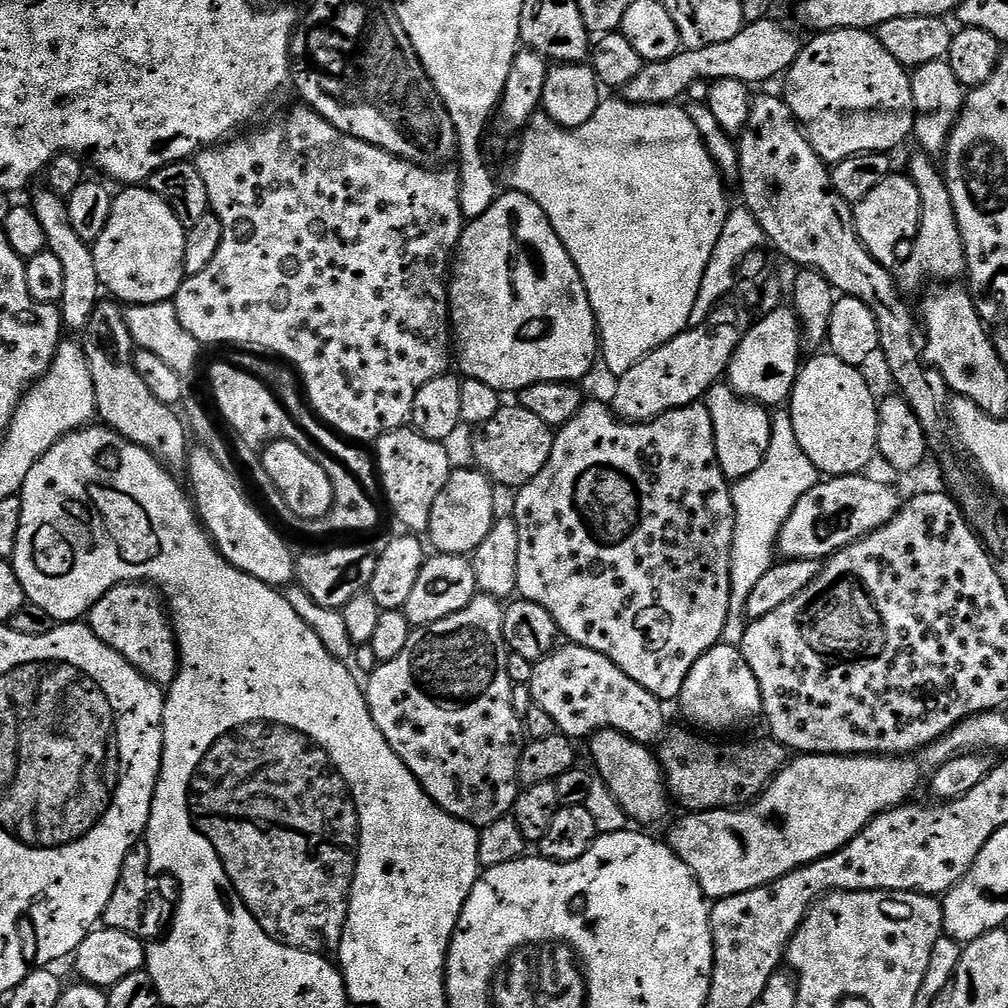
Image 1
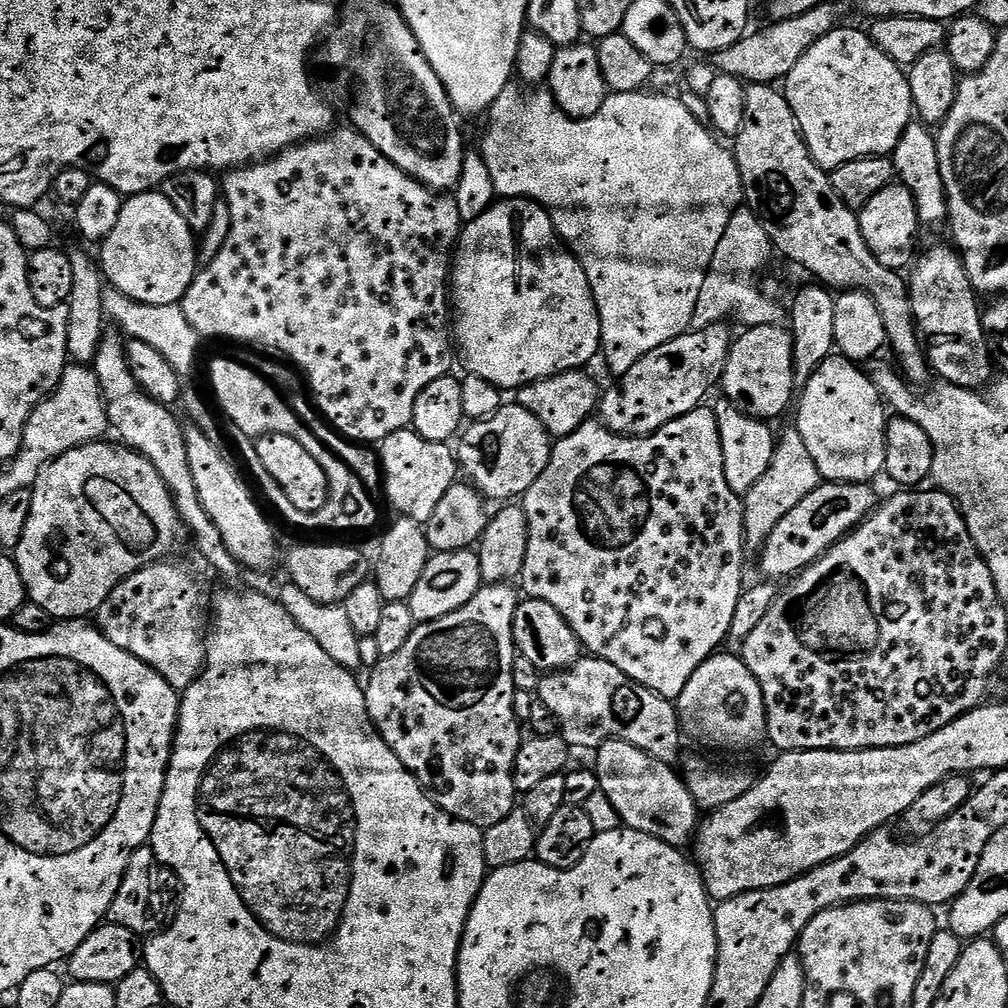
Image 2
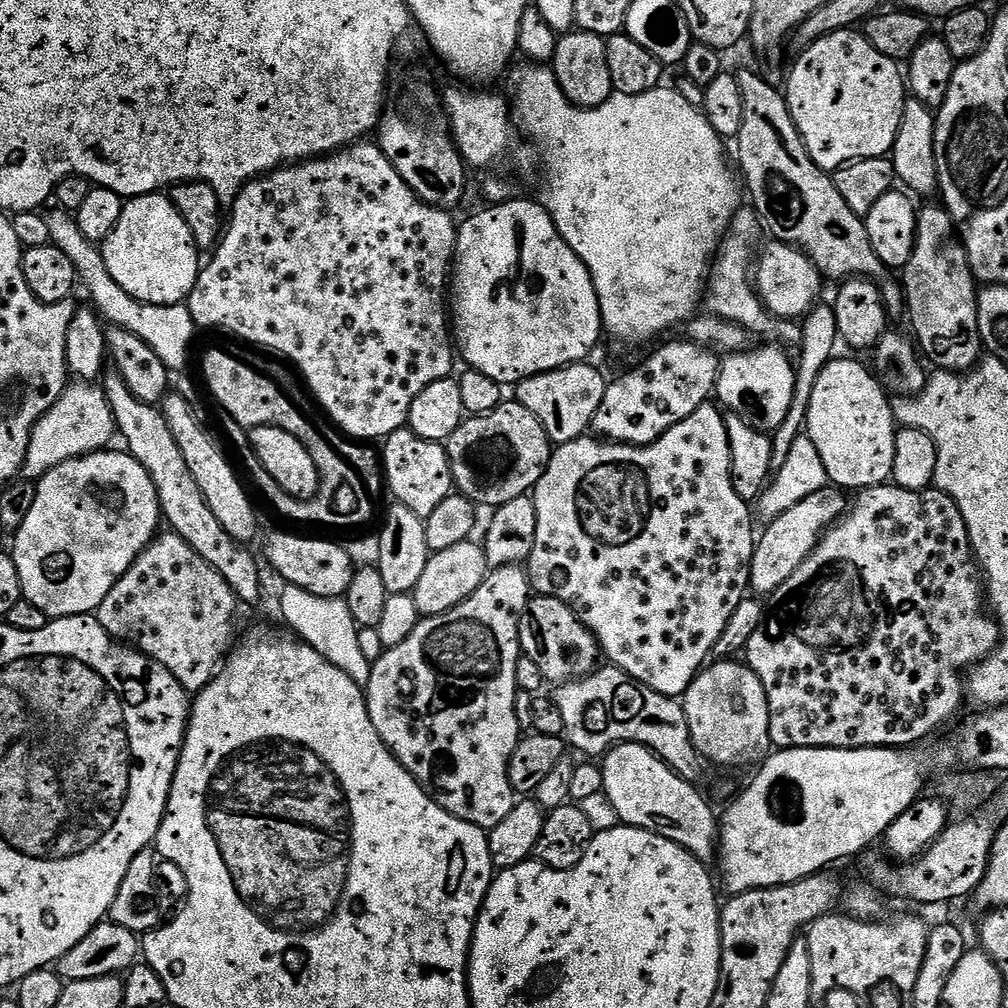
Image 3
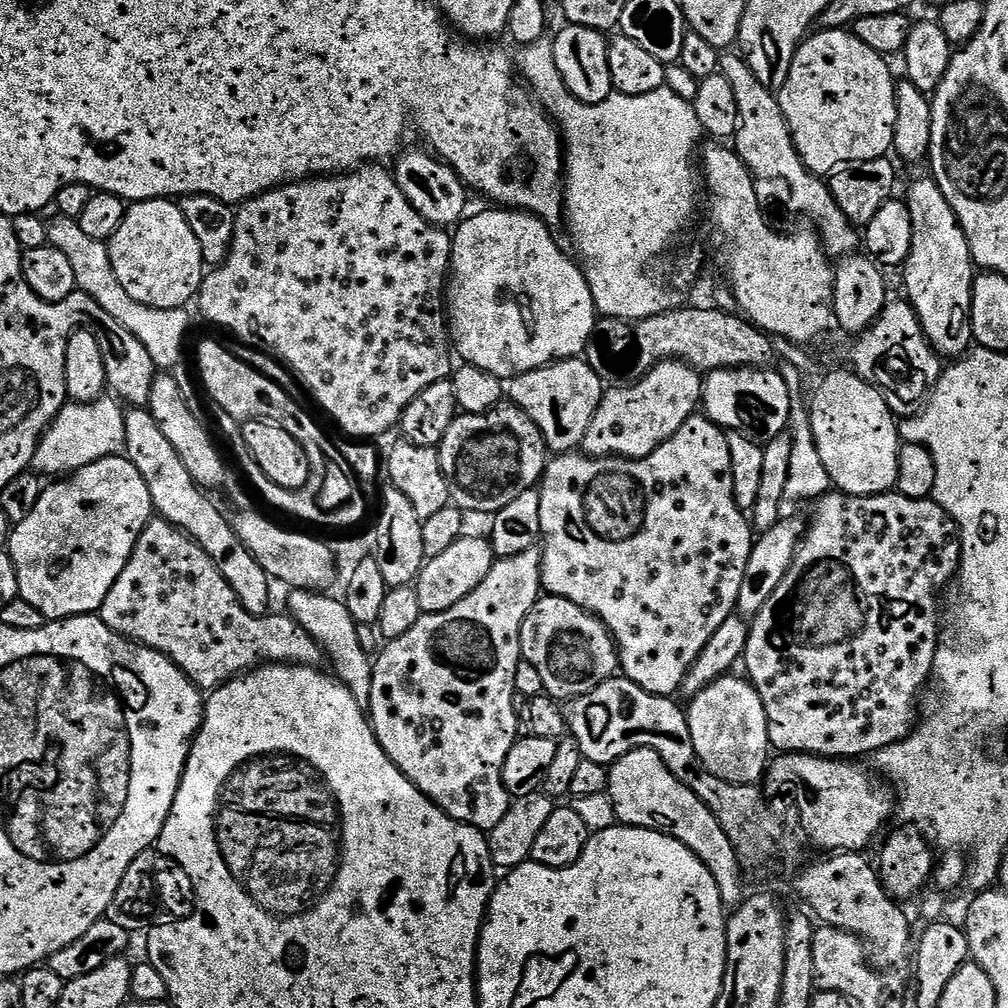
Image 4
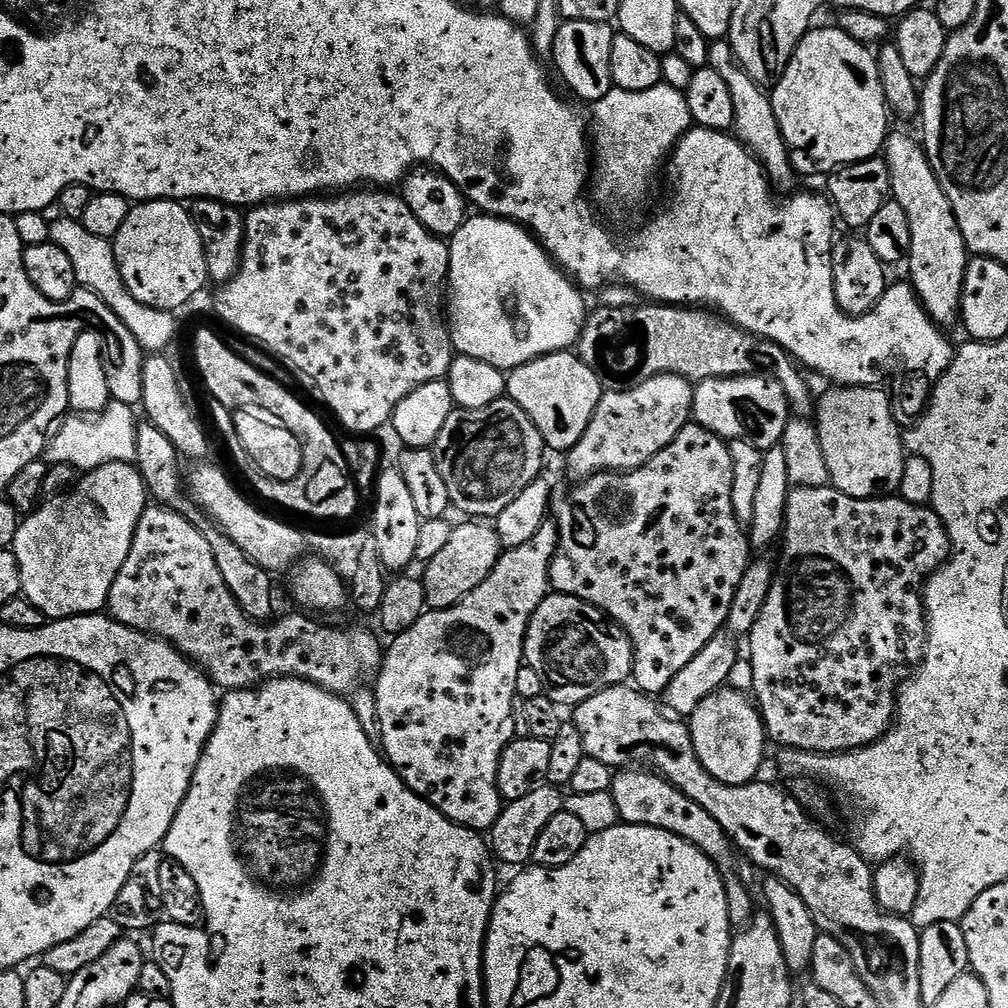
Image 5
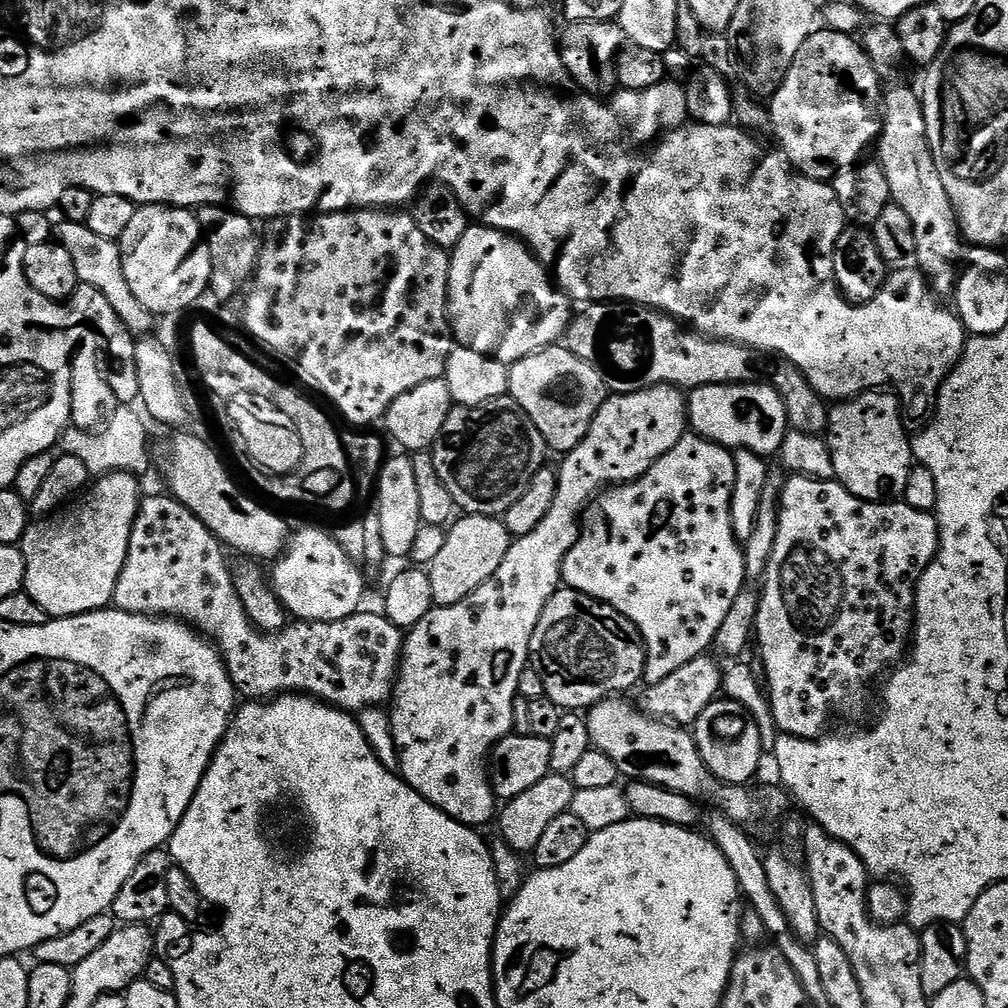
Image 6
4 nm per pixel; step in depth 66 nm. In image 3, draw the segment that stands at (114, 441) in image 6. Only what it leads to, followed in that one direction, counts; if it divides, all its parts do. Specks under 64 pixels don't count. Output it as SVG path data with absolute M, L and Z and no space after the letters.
M72 382L64 389L64 393L42 414L42 418L32 427L30 446L26 450L26 458L22 469L23 479L33 482L40 479L54 466L62 466L62 462L85 456L91 452L102 452L117 435L114 414L110 410L110 402L106 398L103 387L92 382Z

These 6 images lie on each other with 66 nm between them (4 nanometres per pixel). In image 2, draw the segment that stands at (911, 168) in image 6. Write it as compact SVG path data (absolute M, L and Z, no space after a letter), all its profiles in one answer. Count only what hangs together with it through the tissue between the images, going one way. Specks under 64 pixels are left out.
M938 244L917 257L911 272L909 300L933 373L947 384L977 390L985 387L993 379L994 363L981 326L978 294L973 290L959 253L951 245Z

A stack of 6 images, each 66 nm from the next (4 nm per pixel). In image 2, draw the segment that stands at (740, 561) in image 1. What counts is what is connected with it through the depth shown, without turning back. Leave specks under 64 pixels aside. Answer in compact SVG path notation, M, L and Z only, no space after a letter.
M788 426L784 433L779 433L770 470L766 470L743 497L745 545L753 550L763 548L766 538L770 538L770 530L774 530L774 526L778 526L778 522L782 522L782 518L786 518L786 514L821 482L820 471L814 466L814 458L810 458L810 450L806 450L806 442L802 442L802 434L798 434L796 427Z

